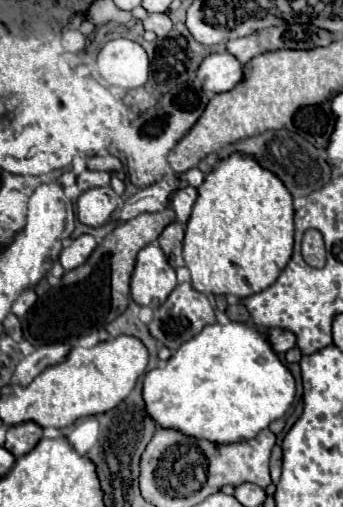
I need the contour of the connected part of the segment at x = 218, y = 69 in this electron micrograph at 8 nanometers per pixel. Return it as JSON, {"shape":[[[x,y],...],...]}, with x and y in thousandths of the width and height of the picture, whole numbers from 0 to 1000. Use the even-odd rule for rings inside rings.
{"shape":[[[612,107],[577,130],[571,150],[589,158],[589,178],[612,185],[641,185],[676,178],[706,154],[706,126],[676,114],[676,107]]]}

